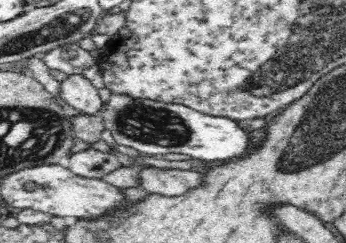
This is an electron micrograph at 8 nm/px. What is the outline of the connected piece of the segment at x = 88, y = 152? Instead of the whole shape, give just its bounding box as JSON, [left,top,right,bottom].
[66,148,121,178]

